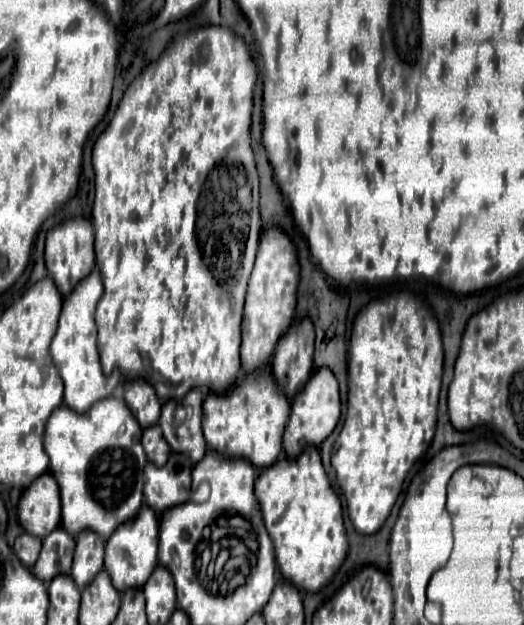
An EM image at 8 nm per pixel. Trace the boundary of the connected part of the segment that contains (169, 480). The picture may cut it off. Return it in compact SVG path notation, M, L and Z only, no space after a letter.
M170 451L166 465L158 467L152 461L144 467L144 503L156 513L180 505L190 497L192 459L178 451Z

